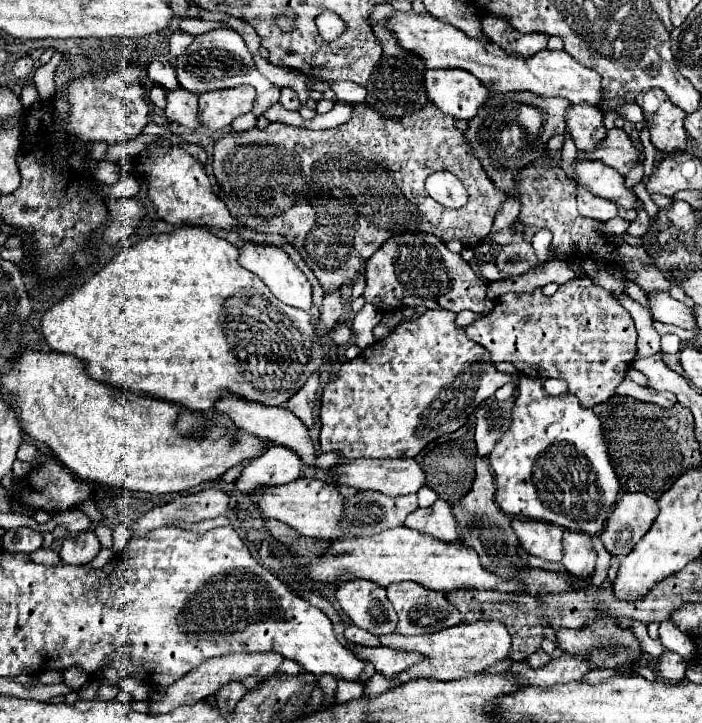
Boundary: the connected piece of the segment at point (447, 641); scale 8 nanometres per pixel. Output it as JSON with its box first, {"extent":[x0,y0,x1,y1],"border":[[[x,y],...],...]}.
{"extent":[381,621,511,681],"border":[[[475,621],[469,625],[449,627],[441,633],[427,633],[427,635],[417,635],[417,637],[383,635],[381,645],[393,647],[393,649],[419,651],[419,653],[427,655],[427,659],[421,665],[413,665],[405,670],[410,679],[423,677],[453,681],[453,679],[459,679],[461,675],[483,673],[491,665],[507,659],[509,651],[511,651],[511,635],[507,633],[505,625],[499,621]]]}

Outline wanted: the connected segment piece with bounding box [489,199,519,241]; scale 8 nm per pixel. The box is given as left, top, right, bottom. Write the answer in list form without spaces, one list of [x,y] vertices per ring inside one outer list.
[[[515,199],[505,201],[505,205],[503,205],[503,207],[497,211],[497,215],[495,215],[495,221],[493,221],[493,229],[491,229],[491,233],[489,233],[489,239],[493,241],[499,231],[513,227],[517,215],[519,215],[519,203],[517,203]]]

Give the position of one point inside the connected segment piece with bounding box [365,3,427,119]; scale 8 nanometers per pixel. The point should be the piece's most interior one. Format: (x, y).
(396, 87)

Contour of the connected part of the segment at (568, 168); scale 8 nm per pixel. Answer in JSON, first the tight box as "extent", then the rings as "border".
{"extent":[561,133,577,179],"border":[[[568,133],[564,134],[565,141],[562,149],[562,157],[563,163],[561,164],[561,168],[567,174],[570,179],[573,179],[573,159],[577,156],[577,148],[571,136]]]}

